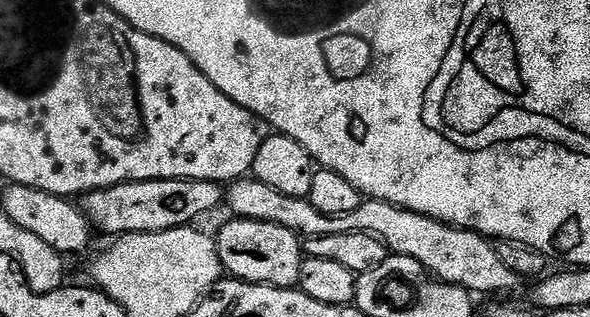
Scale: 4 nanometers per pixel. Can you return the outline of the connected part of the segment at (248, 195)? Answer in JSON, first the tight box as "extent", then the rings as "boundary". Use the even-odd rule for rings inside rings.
{"extent":[225,175,521,295],"boundary":[[[251,175],[230,182],[225,189],[225,201],[228,206],[231,204],[235,212],[232,214],[236,218],[277,223],[277,227],[285,227],[303,239],[342,233],[373,235],[385,242],[392,254],[417,259],[417,263],[421,263],[421,267],[429,270],[433,277],[450,285],[459,285],[472,295],[503,293],[506,289],[515,289],[521,285],[520,278],[509,271],[505,263],[501,263],[501,255],[497,255],[494,244],[480,233],[458,229],[427,217],[424,213],[414,213],[384,201],[365,199],[357,211],[349,211],[345,215],[325,215],[317,211],[308,198],[281,195],[281,191],[265,187],[265,183],[256,181]]]}

